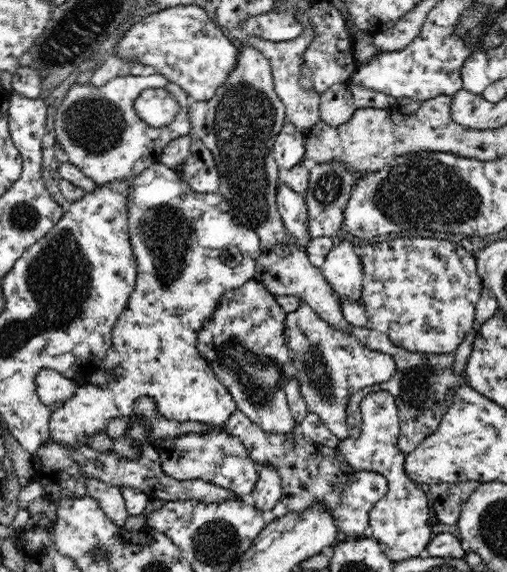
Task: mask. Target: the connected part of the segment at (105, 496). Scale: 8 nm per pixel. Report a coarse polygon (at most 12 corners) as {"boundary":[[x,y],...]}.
{"boundary":[[86,478],[87,495],[118,526],[129,516],[120,487]]}

